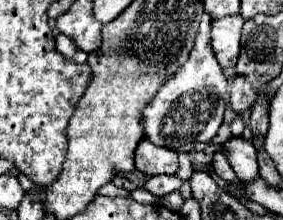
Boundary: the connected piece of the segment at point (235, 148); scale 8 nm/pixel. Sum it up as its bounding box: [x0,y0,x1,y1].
[203,138,258,184]

